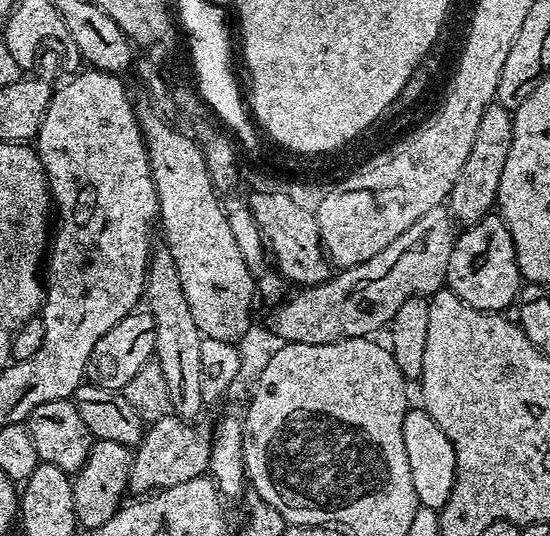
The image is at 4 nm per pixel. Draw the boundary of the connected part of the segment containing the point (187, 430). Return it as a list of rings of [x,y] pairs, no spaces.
[[[170,415],[154,420],[146,428],[145,436],[133,455],[128,488],[130,494],[149,495],[154,491],[175,487],[175,483],[187,483],[187,479],[206,476],[213,442],[210,430],[197,424],[201,423],[190,423],[179,416]]]

